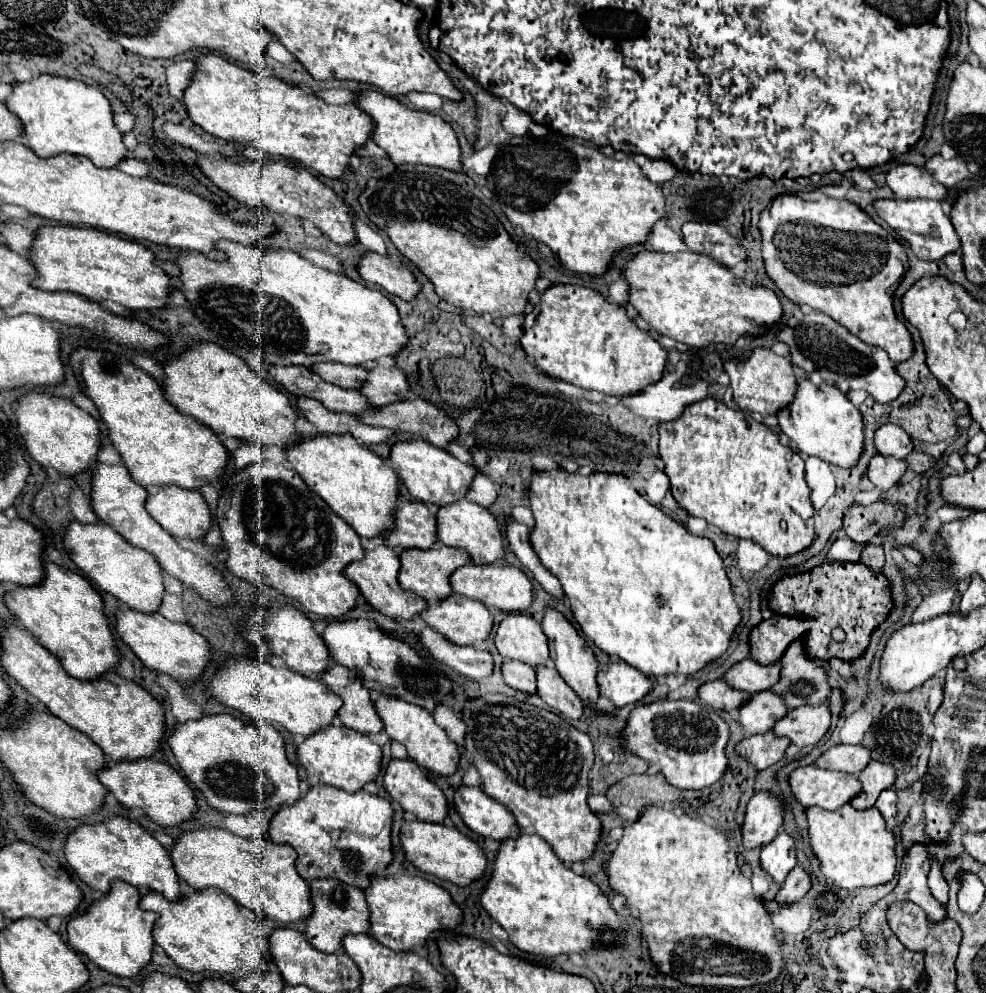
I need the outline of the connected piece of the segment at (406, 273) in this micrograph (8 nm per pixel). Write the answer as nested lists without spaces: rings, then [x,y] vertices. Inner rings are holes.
[[[369,252],[359,262],[359,274],[363,280],[381,286],[385,292],[395,294],[403,300],[415,300],[421,292],[421,284],[413,272],[399,260]]]

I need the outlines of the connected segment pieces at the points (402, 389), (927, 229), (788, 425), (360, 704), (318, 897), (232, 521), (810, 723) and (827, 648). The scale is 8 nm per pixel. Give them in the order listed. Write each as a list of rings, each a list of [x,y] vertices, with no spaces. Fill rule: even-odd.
[[[381,366],[369,370],[367,384],[361,390],[367,398],[371,398],[373,404],[379,404],[379,406],[405,400],[411,394],[411,388],[403,370],[381,368]]]
[[[877,200],[875,208],[879,216],[889,224],[891,230],[899,232],[903,240],[907,240],[921,260],[941,260],[945,254],[959,250],[959,236],[945,216],[943,208],[935,200]]]
[[[805,380],[805,382],[799,382],[799,388],[797,388],[797,394],[795,394],[795,404],[787,406],[783,412],[777,414],[779,418],[779,426],[781,426],[781,432],[803,452],[803,454],[809,454],[809,456],[817,456],[829,464],[835,464],[835,466],[841,466],[841,468],[853,468],[863,450],[865,450],[865,434],[863,434],[863,418],[861,418],[861,412],[857,406],[851,404],[851,400],[835,386],[835,384],[819,384],[815,386],[813,382]]]
[[[331,664],[331,672],[327,672],[321,682],[341,696],[343,708],[339,710],[339,720],[343,726],[363,734],[377,734],[383,730],[383,720],[375,710],[375,702],[371,702],[369,690],[353,670],[341,664]]]
[[[335,878],[311,880],[309,886],[311,886],[311,900],[315,906],[313,906],[313,914],[305,920],[305,930],[307,930],[305,936],[319,952],[325,952],[325,954],[341,952],[343,950],[341,942],[347,934],[363,934],[369,930],[371,912],[369,912],[363,890],[355,886],[347,886]]]
[[[269,460],[247,466],[237,474],[237,486],[227,492],[227,498],[217,504],[215,520],[221,528],[221,536],[227,548],[227,570],[237,578],[253,584],[265,584],[279,590],[283,596],[297,600],[307,612],[323,618],[341,618],[357,606],[359,588],[343,576],[343,570],[353,560],[363,560],[363,546],[357,532],[337,516],[327,502],[311,492],[303,478],[295,470],[285,470]]]
[[[827,704],[793,708],[785,718],[781,718],[773,734],[787,736],[797,746],[815,746],[831,726],[831,710]]]
[[[823,562],[811,572],[797,576],[783,576],[771,592],[771,608],[785,616],[803,616],[811,620],[811,630],[805,638],[807,654],[813,660],[839,658],[845,662],[857,660],[865,654],[873,630],[887,620],[893,610],[891,584],[883,574],[873,572],[861,562]],[[833,628],[843,628],[845,640],[835,642],[831,636]]]

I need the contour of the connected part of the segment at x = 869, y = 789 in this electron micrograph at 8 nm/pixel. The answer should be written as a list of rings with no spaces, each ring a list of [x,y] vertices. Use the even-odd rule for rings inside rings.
[[[871,760],[871,764],[859,774],[859,780],[863,784],[863,792],[851,802],[851,806],[857,810],[865,810],[865,808],[875,806],[879,794],[895,784],[895,776],[897,774],[895,774],[893,766]]]

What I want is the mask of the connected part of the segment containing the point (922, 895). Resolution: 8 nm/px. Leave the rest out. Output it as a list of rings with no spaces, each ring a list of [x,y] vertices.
[[[921,844],[911,846],[905,858],[901,860],[899,884],[891,894],[901,894],[901,900],[911,900],[919,904],[929,921],[938,922],[944,918],[945,910],[929,890],[927,884],[929,866],[931,862],[927,858],[927,850]]]

